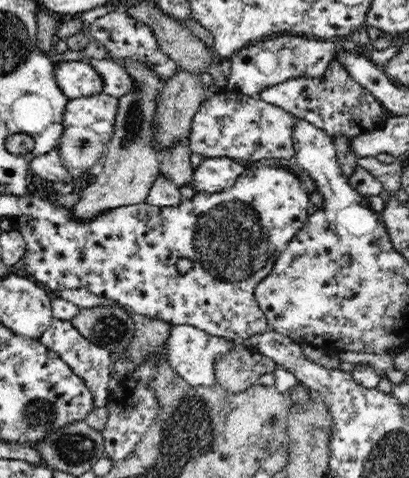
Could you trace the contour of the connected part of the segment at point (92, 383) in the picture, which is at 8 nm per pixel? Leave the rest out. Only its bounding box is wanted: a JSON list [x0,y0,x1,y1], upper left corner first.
[40,319,111,408]

